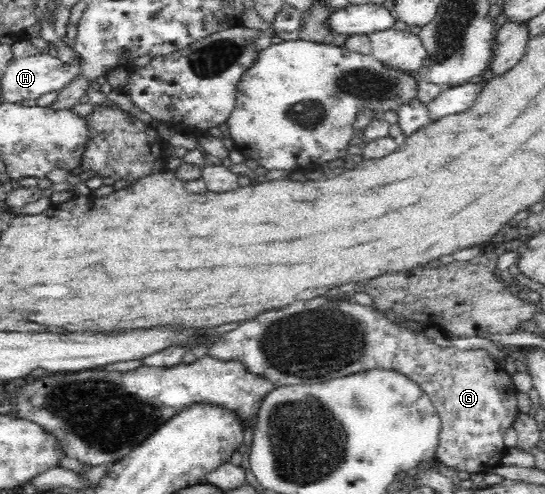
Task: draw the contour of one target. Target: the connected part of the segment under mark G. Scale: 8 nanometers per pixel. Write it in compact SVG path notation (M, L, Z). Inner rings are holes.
M320 296L294 302L282 310L262 312L256 320L242 322L236 330L227 330L225 338L206 354L218 360L242 361L250 372L269 380L276 387L326 382L360 371L396 371L418 384L438 411L441 426L434 450L434 459L438 463L470 474L484 473L484 470L500 465L507 449L502 440L504 432L514 424L520 413L516 404L519 391L506 369L490 358L490 353L485 349L460 350L453 345L439 346L430 341L424 330L410 330L407 326L390 322L385 312L380 312L372 305L358 304L353 299L346 300L345 296L342 298L344 300L326 300Z

